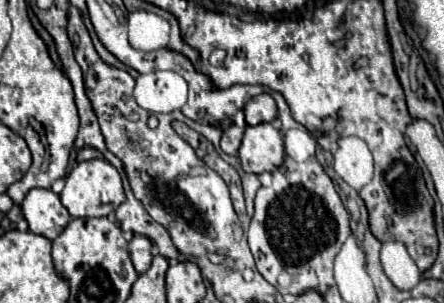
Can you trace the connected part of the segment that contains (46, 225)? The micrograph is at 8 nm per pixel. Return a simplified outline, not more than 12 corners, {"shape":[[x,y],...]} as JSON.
{"shape":[[31,189],[21,203],[29,231],[51,241],[71,221],[59,195]]}

